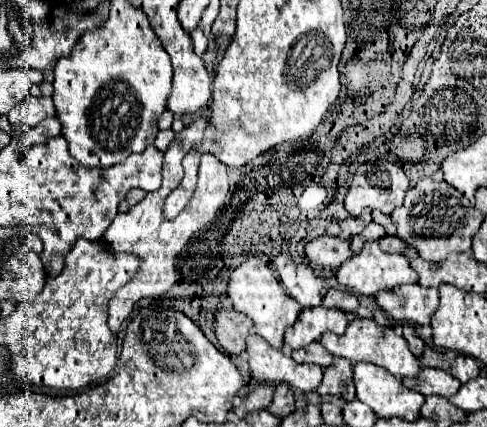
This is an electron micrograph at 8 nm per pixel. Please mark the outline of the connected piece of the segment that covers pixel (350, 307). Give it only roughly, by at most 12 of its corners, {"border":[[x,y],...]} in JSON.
{"border":[[328,289],[322,307],[354,313],[356,295]]}

